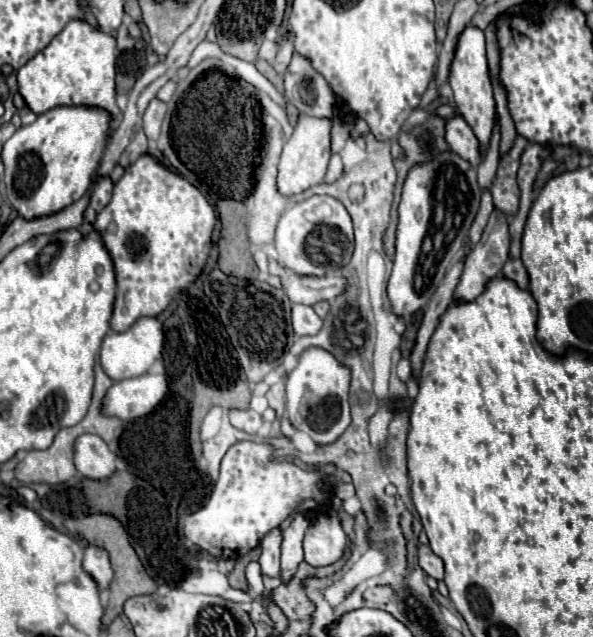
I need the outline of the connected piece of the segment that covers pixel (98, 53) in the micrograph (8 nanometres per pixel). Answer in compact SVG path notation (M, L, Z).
M70 21L62 33L58 33L52 43L40 51L34 59L30 59L20 71L18 71L18 91L24 97L30 111L36 115L46 113L54 107L100 107L110 113L110 121L116 123L122 115L118 103L116 103L116 39L112 35L100 33L86 21Z

